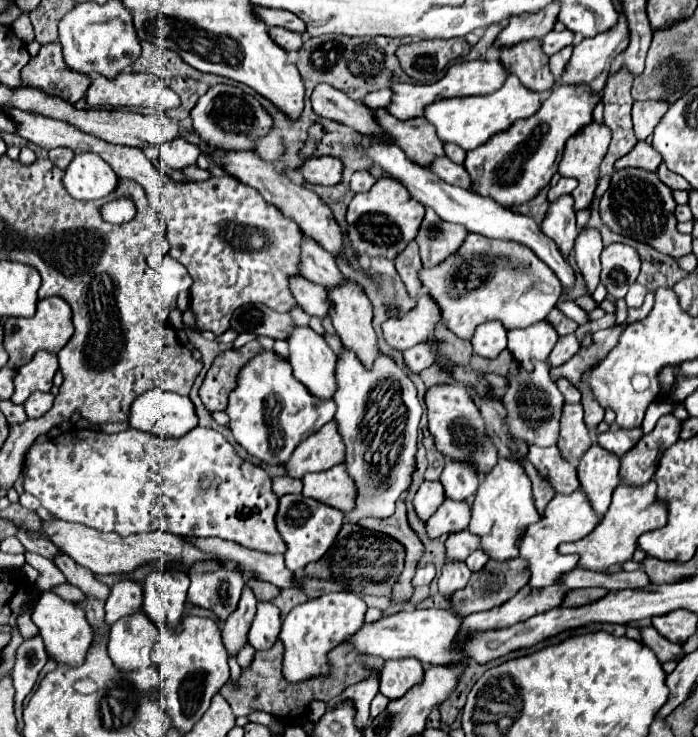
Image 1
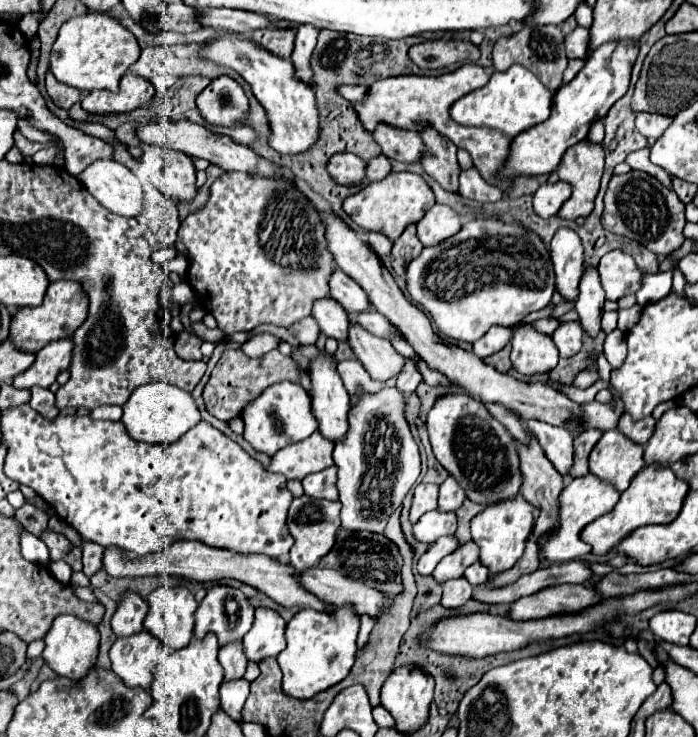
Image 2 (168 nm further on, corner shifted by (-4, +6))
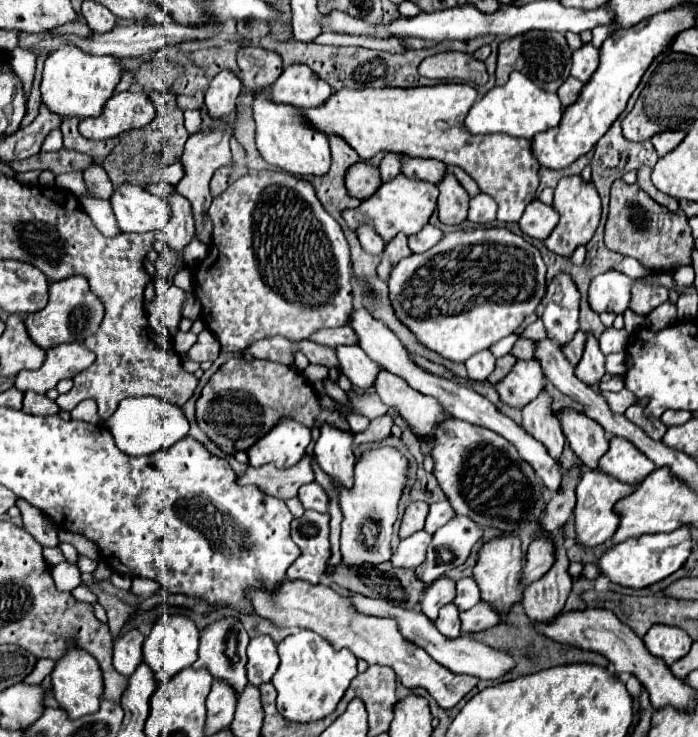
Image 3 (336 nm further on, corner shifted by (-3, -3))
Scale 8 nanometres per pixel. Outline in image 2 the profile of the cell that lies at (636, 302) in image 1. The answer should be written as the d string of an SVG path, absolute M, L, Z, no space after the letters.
M667 270L663 274L647 274L643 280L643 286L637 290L637 302L641 306L659 302L663 296L669 294L671 290L671 278L673 278L673 270Z

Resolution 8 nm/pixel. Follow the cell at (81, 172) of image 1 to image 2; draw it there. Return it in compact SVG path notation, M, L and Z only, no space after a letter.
M97 160L91 166L87 166L77 178L89 190L89 194L93 194L97 198L97 202L101 206L105 206L107 210L111 210L113 214L133 218L133 216L143 212L143 188L141 188L141 182L123 164L119 164L115 160Z

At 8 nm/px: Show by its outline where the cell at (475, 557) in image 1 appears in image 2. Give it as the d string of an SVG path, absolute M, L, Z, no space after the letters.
M475 562L475 564L471 564L471 566L465 570L463 576L465 576L473 586L479 586L479 584L485 584L485 582L487 582L489 570L487 570L481 562Z

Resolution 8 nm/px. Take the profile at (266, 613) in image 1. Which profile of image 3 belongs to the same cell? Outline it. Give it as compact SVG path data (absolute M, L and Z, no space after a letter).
M260 635L254 637L248 645L248 663L246 663L246 673L248 681L252 685L260 685L272 679L280 665L280 657L276 651L276 643L272 641L270 635Z

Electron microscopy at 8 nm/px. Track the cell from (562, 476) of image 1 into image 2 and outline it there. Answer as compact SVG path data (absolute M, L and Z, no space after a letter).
M527 420L527 428L535 434L555 470L565 476L573 464L573 434L567 428L551 426L539 420Z

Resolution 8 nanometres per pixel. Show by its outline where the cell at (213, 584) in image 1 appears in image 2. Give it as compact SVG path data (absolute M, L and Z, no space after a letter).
M213 586L207 590L207 596L199 604L195 612L195 638L203 640L205 634L215 634L219 646L227 646L231 642L241 642L253 624L253 608L249 606L245 594L231 586Z

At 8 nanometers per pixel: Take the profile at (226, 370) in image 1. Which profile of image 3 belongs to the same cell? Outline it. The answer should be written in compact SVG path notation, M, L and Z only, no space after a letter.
M234 357L226 361L206 383L200 399L196 401L196 417L198 425L204 433L224 451L234 455L238 449L246 451L252 443L256 443L270 427L282 417L290 415L298 419L306 427L314 427L320 423L332 423L342 429L350 429L348 423L330 409L322 409L318 405L318 397L314 387L306 383L302 373L294 373L284 363L254 359L252 363L242 357Z

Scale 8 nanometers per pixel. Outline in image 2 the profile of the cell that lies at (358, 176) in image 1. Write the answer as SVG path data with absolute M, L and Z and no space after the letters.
M379 154L377 158L369 160L369 166L367 166L367 182L375 182L375 180L383 180L387 174L391 172L391 162Z

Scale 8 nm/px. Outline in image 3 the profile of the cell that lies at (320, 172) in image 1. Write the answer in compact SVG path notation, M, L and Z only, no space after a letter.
M366 161L354 163L346 171L346 189L352 197L360 201L368 199L380 187L380 183L382 181L378 179L378 169Z

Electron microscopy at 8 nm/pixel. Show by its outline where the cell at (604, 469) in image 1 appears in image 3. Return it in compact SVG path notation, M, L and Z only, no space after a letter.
M612 437L610 449L598 461L598 471L628 485L644 481L654 469L656 465L650 463L650 459L642 455L642 451L638 451L628 439L622 437Z

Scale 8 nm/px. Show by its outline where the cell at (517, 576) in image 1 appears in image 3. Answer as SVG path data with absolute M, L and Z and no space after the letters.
M530 543L526 553L526 563L522 569L522 583L528 585L532 581L538 581L548 569L550 563L554 563L554 555L550 555L550 543Z

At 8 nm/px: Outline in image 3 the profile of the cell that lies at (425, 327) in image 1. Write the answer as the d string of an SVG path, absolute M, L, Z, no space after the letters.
M342 325L342 327L334 327L334 329L322 329L322 331L314 333L310 339L314 339L316 343L326 343L330 347L358 345L358 335L354 335L354 329L350 325Z

